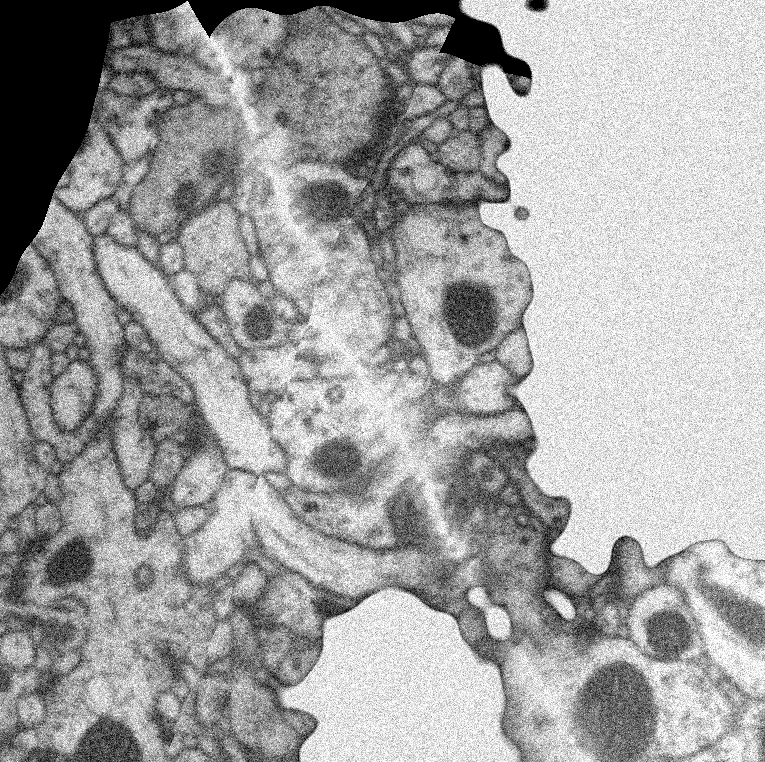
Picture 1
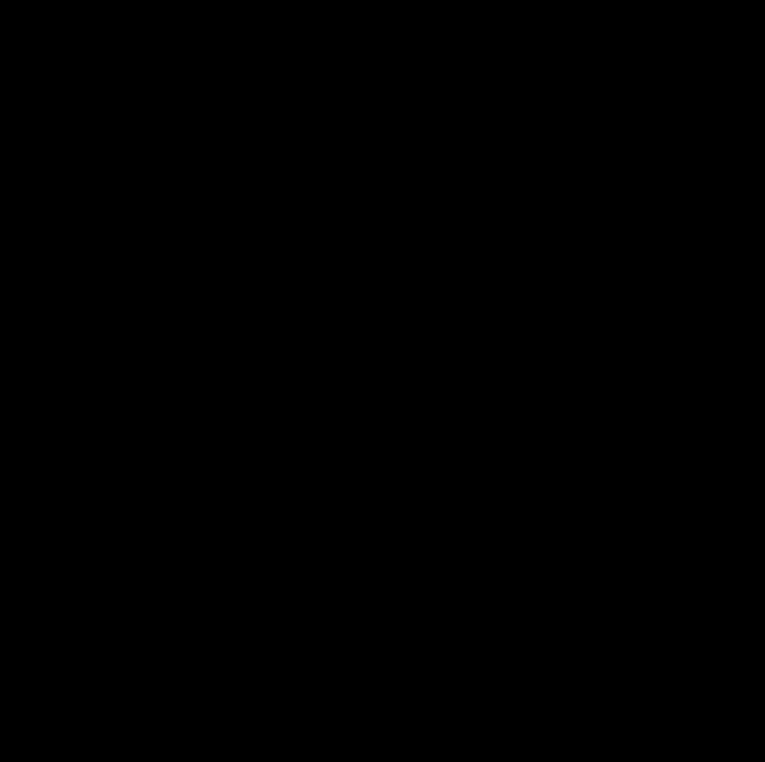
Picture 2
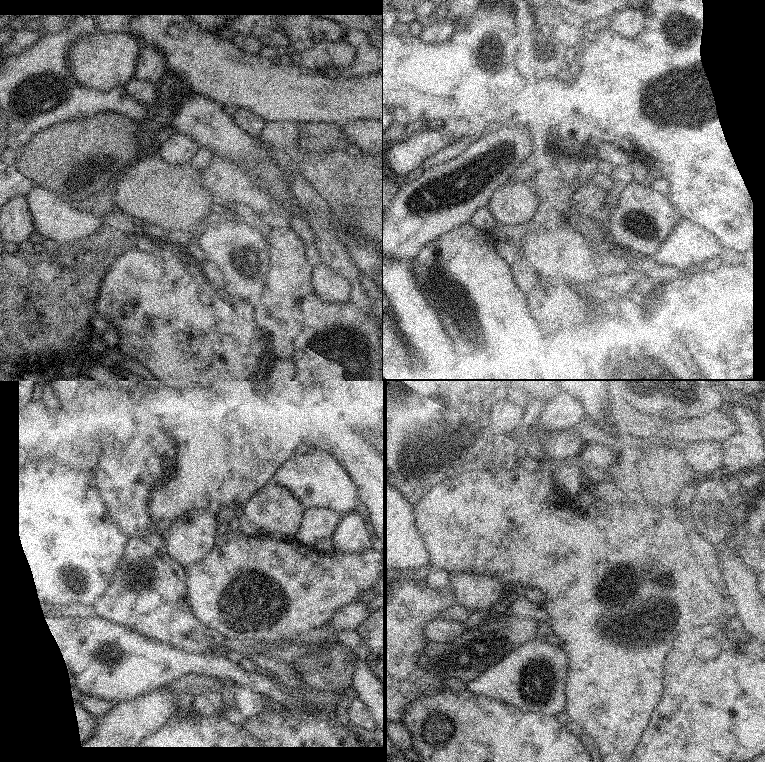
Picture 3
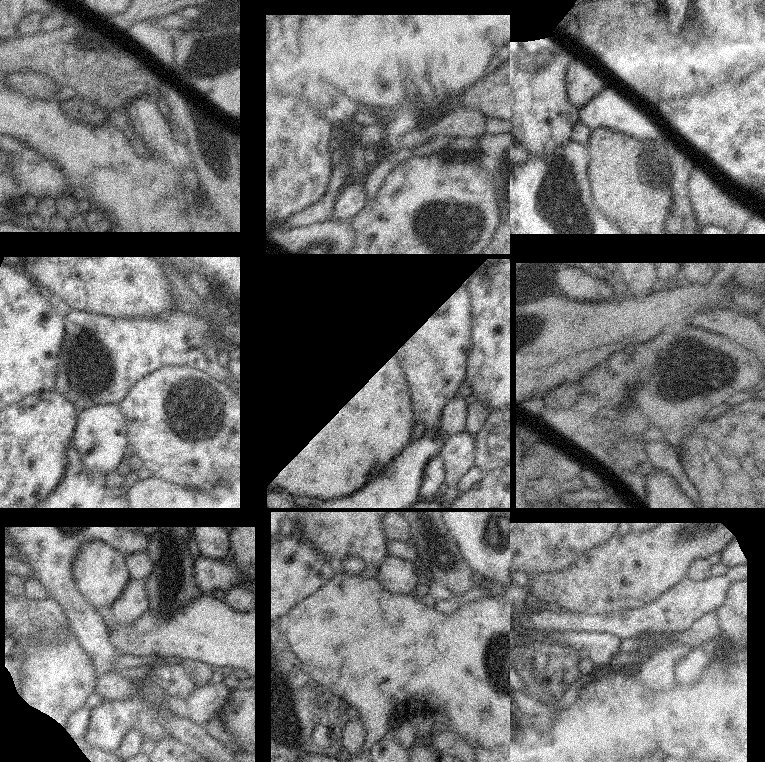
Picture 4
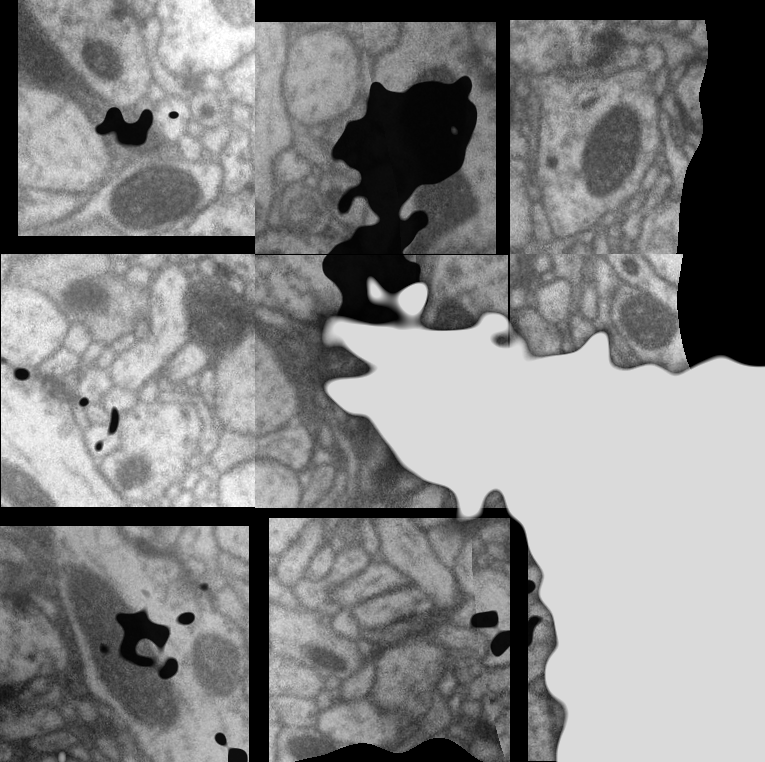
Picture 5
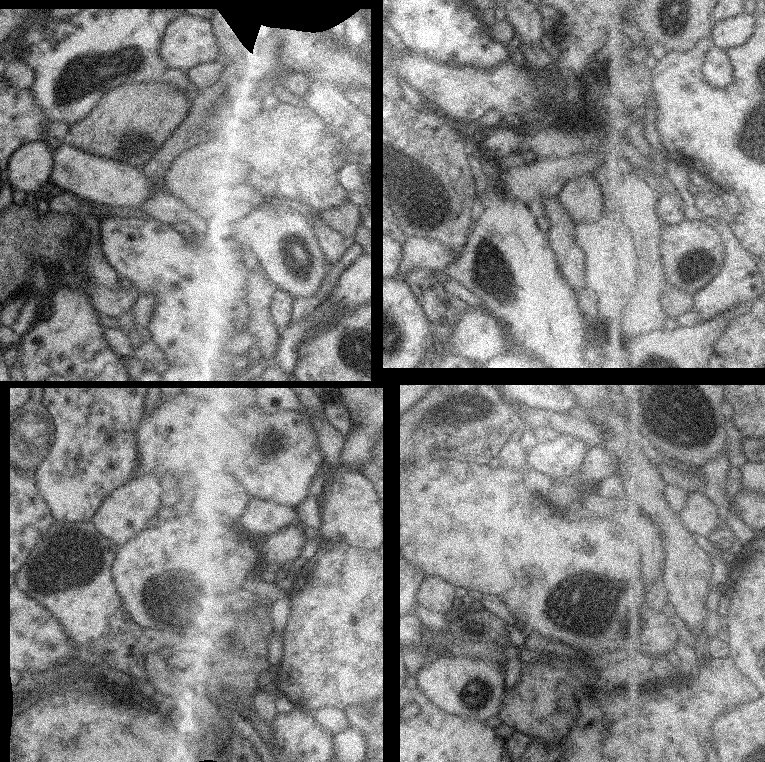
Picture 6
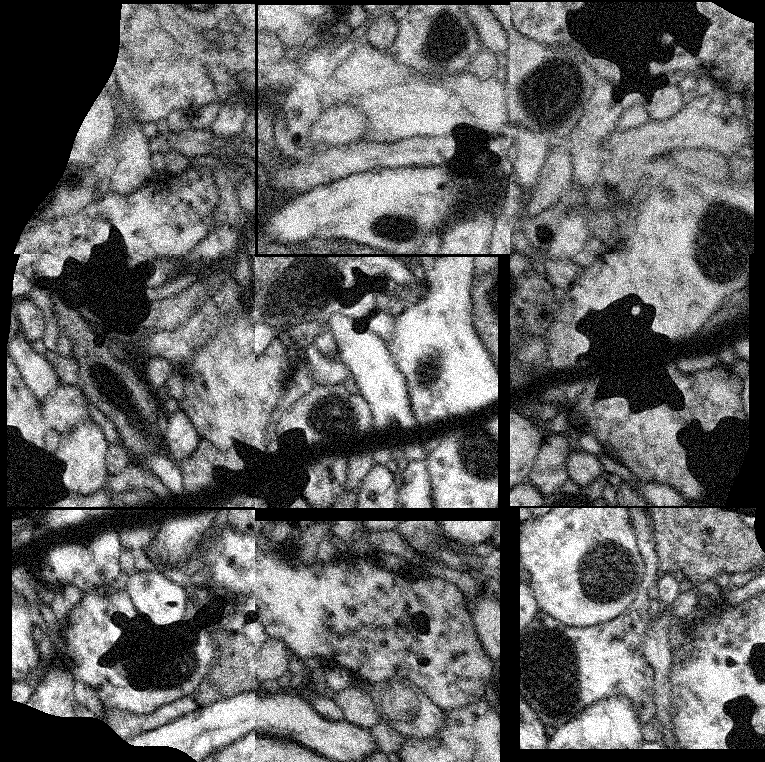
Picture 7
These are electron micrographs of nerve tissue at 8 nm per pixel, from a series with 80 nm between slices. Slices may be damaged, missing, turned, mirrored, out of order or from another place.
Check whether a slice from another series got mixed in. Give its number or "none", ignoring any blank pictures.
5

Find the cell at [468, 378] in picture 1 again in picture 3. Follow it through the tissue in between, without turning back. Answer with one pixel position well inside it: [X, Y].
[317, 479]

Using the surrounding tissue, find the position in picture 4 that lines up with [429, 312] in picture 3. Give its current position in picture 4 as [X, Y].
[226, 24]

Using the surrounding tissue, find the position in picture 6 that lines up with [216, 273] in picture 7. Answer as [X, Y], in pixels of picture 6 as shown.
[405, 90]

